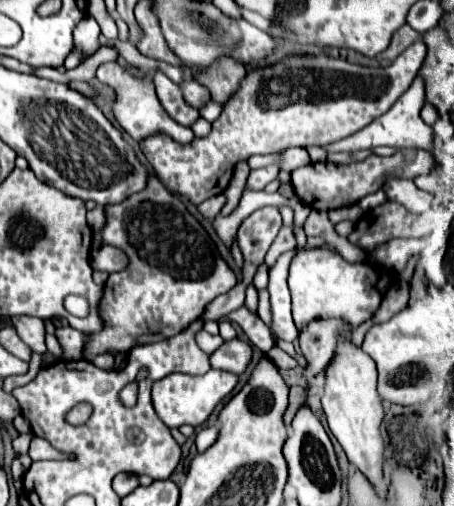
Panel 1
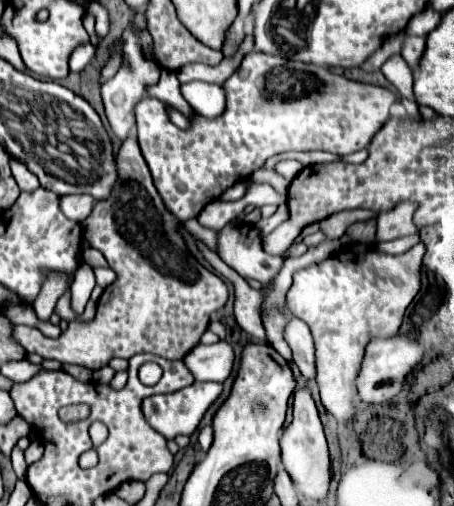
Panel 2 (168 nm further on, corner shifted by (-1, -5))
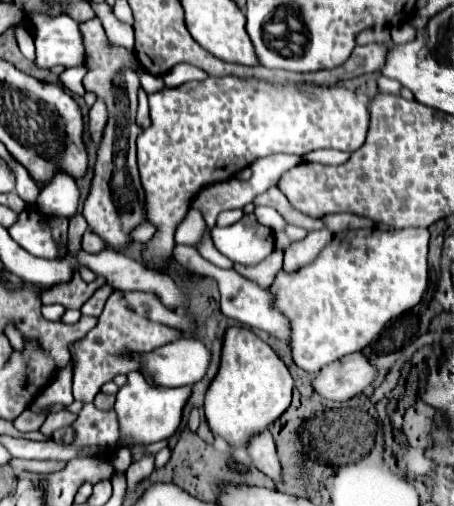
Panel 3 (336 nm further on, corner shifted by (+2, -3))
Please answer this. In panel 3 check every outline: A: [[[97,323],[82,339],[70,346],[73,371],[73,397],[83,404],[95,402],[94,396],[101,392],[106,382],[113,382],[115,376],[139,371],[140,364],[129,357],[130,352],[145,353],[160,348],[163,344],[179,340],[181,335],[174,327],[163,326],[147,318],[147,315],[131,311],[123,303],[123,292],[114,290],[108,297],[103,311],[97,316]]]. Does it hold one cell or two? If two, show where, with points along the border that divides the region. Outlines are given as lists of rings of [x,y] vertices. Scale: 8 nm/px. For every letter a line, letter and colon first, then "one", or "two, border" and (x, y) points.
A: one

